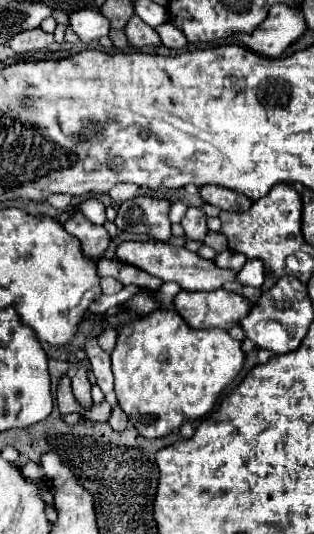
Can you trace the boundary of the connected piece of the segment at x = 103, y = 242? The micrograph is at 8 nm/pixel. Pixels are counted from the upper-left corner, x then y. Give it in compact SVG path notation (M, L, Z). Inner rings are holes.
M76 211L66 223L64 229L74 235L84 249L84 255L90 259L100 259L110 245L110 235L102 225L90 223L80 211Z

